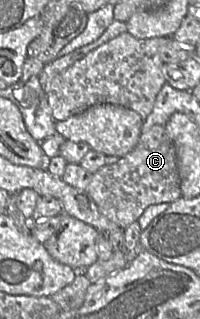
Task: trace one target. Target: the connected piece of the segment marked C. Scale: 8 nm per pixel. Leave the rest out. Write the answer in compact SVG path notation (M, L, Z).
M154 125L148 131L141 133L136 146L127 155L119 158L113 164L106 164L92 174L91 181L85 189L93 199L98 210L121 229L137 221L144 210L153 204L171 204L182 197L178 161L173 142L165 131L164 125Z

